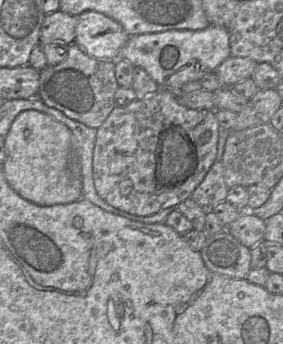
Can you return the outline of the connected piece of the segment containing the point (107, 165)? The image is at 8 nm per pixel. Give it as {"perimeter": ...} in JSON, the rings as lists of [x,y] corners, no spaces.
{"perimeter":[[[159,89],[127,106],[116,106],[97,129],[93,155],[94,184],[108,204],[134,215],[149,216],[177,207],[190,198],[216,161],[219,123],[216,110],[195,110],[181,105],[168,89]]]}

